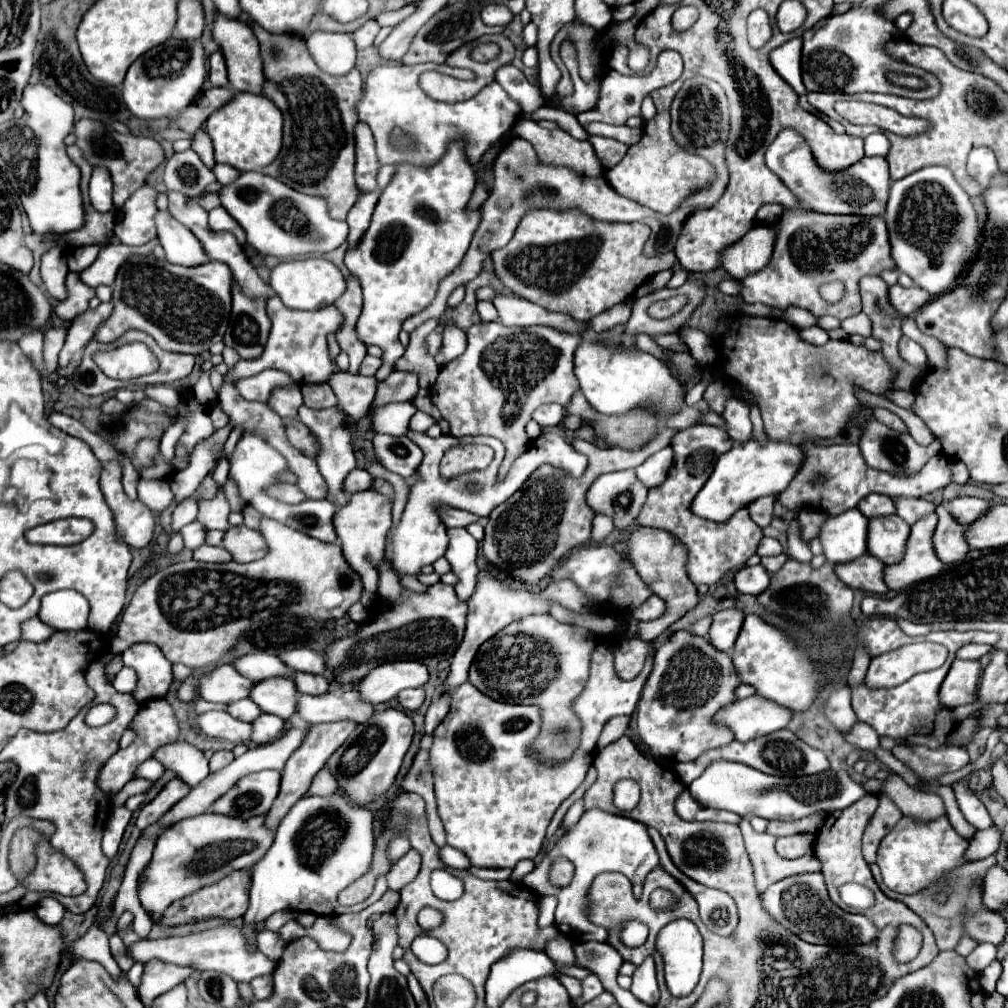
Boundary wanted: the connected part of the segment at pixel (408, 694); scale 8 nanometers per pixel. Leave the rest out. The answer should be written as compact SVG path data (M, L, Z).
M416 688L416 690L402 690L398 694L400 698L400 704L406 708L406 710L418 710L424 702L424 688Z

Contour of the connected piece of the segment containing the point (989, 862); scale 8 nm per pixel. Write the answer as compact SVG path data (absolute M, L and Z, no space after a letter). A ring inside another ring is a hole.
M988 856L984 860L976 860L976 862L970 862L970 864L964 864L962 868L956 868L948 880L948 886L946 886L946 892L948 892L948 900L946 904L934 904L932 902L932 896L930 894L916 894L916 896L904 896L904 894L898 894L898 892L892 892L890 888L886 888L882 884L882 876L880 876L880 870L876 864L870 866L872 870L872 876L874 880L878 882L878 886L882 888L882 892L892 898L892 900L900 900L904 902L910 910L914 910L924 922L926 926L932 930L932 934L936 936L936 944L938 944L938 950L954 950L956 944L960 942L960 938L966 934L964 930L964 922L966 922L967 916L982 910L982 880L986 876L986 872L996 866L996 858L994 856Z

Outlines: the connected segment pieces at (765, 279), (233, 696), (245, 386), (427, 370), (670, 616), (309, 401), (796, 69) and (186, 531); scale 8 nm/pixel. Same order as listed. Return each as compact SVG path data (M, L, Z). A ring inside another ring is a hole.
M784 210L780 222L776 224L778 228L778 238L774 246L774 254L770 264L756 272L754 276L748 276L742 280L742 298L746 304L756 304L762 302L766 306L774 308L806 308L814 316L836 316L840 320L846 320L862 310L860 302L860 290L858 282L862 276L880 276L884 270L894 270L894 260L890 258L890 238L888 238L888 228L882 216L832 216L832 214L818 214L818 212L806 212L806 210ZM840 280L844 284L844 296L838 302L826 302L818 288L826 282Z
M220 666L200 678L198 694L208 702L230 704L248 698L254 684L254 680L248 680L242 674L238 674L234 666Z
M264 370L256 376L238 380L238 390L246 400L258 400L268 402L270 392L274 388L286 388L286 386L298 386L298 382L290 380L290 374L282 370Z
M428 320L420 328L410 334L410 344L404 356L394 364L394 370L414 372L420 378L420 388L428 388L434 384L438 376L438 364L426 352L426 336L438 326L438 320Z
M638 528L622 544L626 546L626 554L632 560L636 572L640 574L640 578L654 590L656 596L660 596L666 602L666 612L658 620L639 622L638 624L638 636L642 640L646 640L646 642L652 642L672 622L682 618L688 610L692 610L698 604L696 586L690 582L690 578L686 574L688 550L686 550L686 546L676 536L672 536L666 530L658 530L658 528Z
M304 384L300 390L304 394L304 404L310 408L332 408L338 404L328 384Z
M802 37L794 38L772 50L770 56L770 64L772 68L794 88L796 94L806 94L802 80Z
M192 522L188 526L184 526L180 530L180 534L184 536L184 546L190 548L190 550L196 550L198 546L204 544L204 538L206 538L206 530L200 522Z

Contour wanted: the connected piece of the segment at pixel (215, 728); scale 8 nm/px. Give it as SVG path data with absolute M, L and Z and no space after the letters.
M206 712L198 716L198 726L212 738L230 740L234 744L250 742L250 724L232 718L228 712Z

